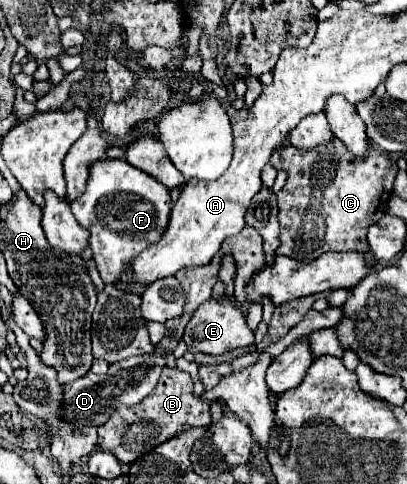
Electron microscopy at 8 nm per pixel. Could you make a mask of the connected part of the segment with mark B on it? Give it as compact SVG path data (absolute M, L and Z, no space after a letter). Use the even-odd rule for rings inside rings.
M166 368L162 370L160 382L152 394L148 394L138 406L120 406L112 412L110 420L98 426L98 446L112 452L120 462L132 464L154 446L172 438L184 426L208 426L210 424L210 402L200 400L192 392L192 378L188 372Z

